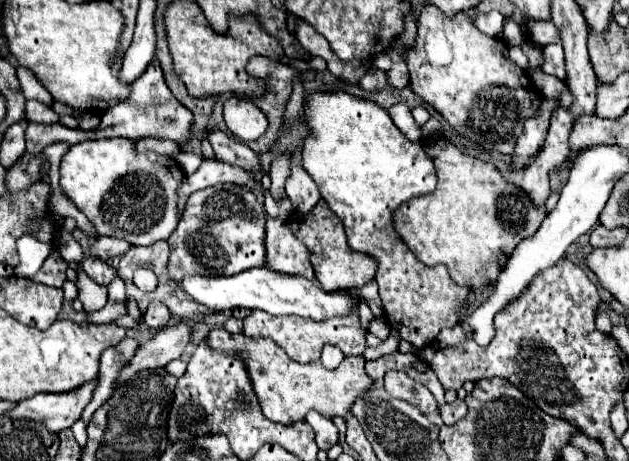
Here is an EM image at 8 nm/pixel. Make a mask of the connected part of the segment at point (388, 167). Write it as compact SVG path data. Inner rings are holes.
M345 92L313 94L305 102L305 120L311 126L311 134L305 138L305 144L303 144L303 168L317 182L321 196L325 198L329 208L345 224L349 246L377 260L379 268L377 268L375 280L379 284L379 296L383 300L383 312L389 326L397 330L399 336L411 342L417 350L433 344L441 328L455 326L459 322L455 316L455 308L463 298L467 298L469 290L457 286L443 264L427 266L421 260L417 260L415 254L403 242L403 238L395 232L393 218L391 218L393 212L403 202L415 196L425 196L435 192L437 172L435 172L433 160L427 156L421 142L407 140L393 124L387 110L383 110L373 100L363 100Z

